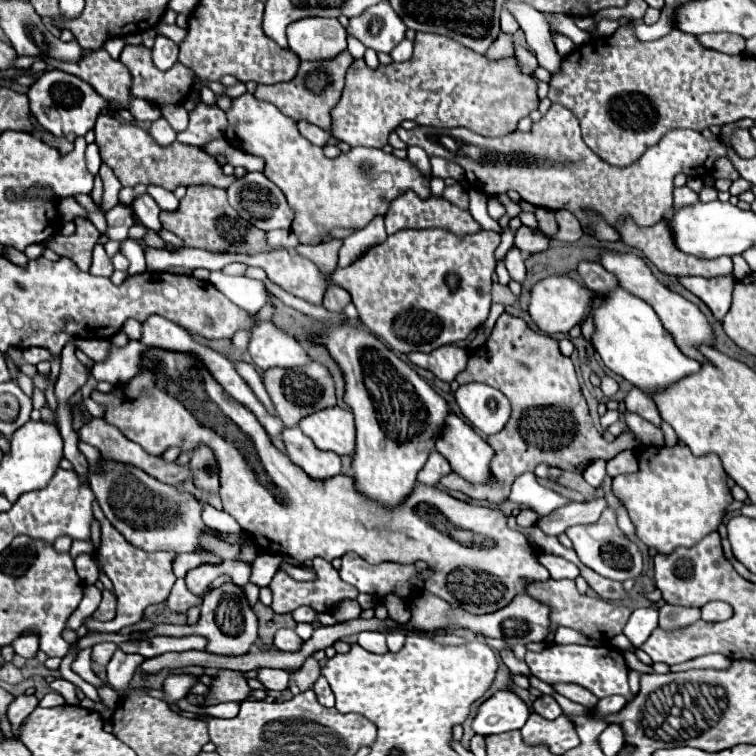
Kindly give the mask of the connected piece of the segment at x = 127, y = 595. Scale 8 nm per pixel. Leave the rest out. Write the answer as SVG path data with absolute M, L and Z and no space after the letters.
M94 501L92 503L92 511L94 511L94 517L100 521L102 525L102 537L100 537L100 549L98 549L98 555L96 561L102 569L104 575L108 575L108 579L112 581L114 589L116 589L116 595L118 595L118 613L116 613L116 619L110 621L110 623L99 623L98 620L92 616L84 620L84 625L88 631L96 631L96 633L118 633L122 627L126 625L134 625L142 619L144 615L144 609L148 605L156 605L156 603L162 603L168 599L170 595L170 589L176 581L176 575L172 571L172 563L176 559L176 553L166 553L166 551L156 551L156 553L146 553L146 551L140 551L136 549L134 545L130 545L112 525L110 521L104 517L100 505Z

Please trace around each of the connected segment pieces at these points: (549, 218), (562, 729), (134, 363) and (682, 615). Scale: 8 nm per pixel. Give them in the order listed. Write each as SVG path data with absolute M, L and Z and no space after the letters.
M536 209L534 211L536 219L538 219L538 229L546 235L554 235L556 233L556 221L554 221L554 211L550 209Z
M532 713L522 727L522 739L526 745L544 745L556 755L562 755L578 745L578 735L566 715L548 721L538 713Z
M130 341L126 347L112 345L110 355L104 363L96 363L91 374L96 381L108 381L112 385L128 383L130 377L140 373L140 361L144 355L144 345L140 341Z
M674 605L660 607L660 627L664 627L664 629L686 627L688 623L698 621L698 619L700 619L700 609L674 607Z

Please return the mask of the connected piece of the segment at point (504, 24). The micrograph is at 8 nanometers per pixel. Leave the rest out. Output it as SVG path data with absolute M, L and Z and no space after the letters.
M502 9L502 15L500 15L500 27L502 27L502 31L508 33L508 35L514 35L514 33L520 29L518 23L516 23L516 19L510 17L510 11L508 11L508 9Z

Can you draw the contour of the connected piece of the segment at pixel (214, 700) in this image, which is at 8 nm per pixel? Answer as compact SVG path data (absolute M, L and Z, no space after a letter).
M222 669L212 677L212 683L208 685L208 693L204 695L204 707L218 705L218 703L244 703L252 695L252 687L248 685L248 679L240 671Z

